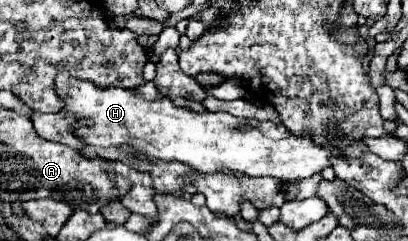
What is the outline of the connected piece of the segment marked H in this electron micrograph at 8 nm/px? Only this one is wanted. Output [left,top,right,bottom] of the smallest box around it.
[56,72,342,182]

